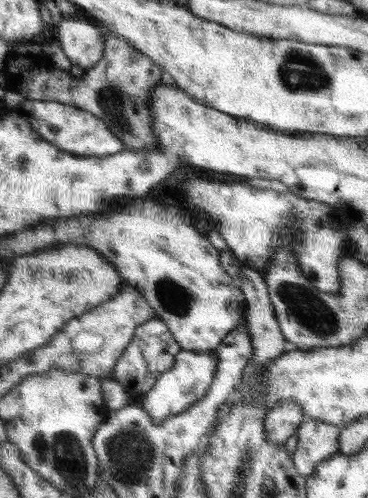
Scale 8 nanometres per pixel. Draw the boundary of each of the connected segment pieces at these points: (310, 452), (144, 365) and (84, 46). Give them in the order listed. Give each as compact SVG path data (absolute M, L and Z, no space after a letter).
M322 421L302 422L297 431L298 448L292 456L295 470L303 477L308 477L321 461L339 454L341 430Z
M160 318L146 320L144 324L136 328L132 340L124 348L122 356L118 358L111 377L124 386L124 390L127 390L130 398L139 402L148 390L154 386L160 374L166 372L166 370L171 370L174 366L174 360L176 360L176 354L180 350L180 344L174 340L164 321Z
M81 14L59 22L57 41L73 68L91 69L104 55L104 30Z

